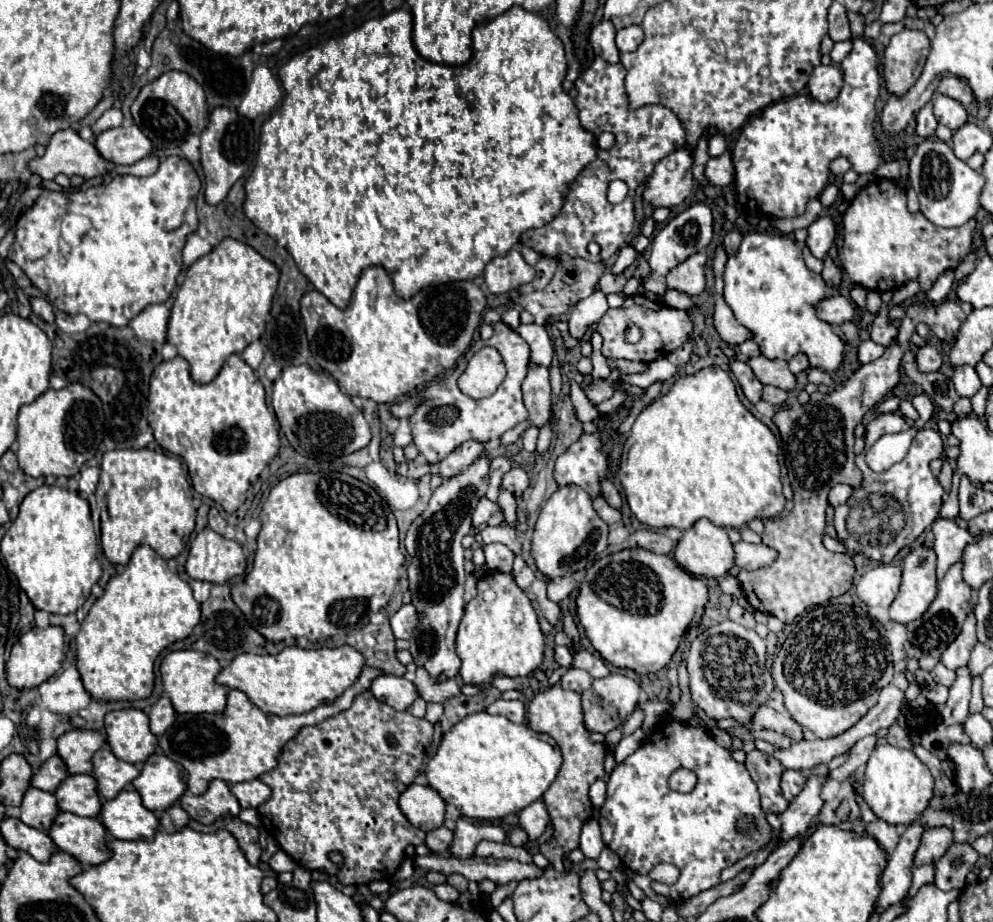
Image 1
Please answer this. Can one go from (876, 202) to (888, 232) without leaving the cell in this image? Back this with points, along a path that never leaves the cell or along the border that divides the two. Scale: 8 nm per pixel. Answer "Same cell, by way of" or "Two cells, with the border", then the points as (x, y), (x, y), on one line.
Same cell, by way of (887, 227)

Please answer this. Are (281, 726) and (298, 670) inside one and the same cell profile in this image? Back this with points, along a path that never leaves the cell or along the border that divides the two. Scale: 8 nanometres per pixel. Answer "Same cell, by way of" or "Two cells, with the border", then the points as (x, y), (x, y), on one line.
Two cells, with the border (236, 690), (245, 693), (246, 697), (264, 713), (287, 717), (312, 712), (314, 709), (320, 708), (320, 705), (332, 704), (350, 687)

